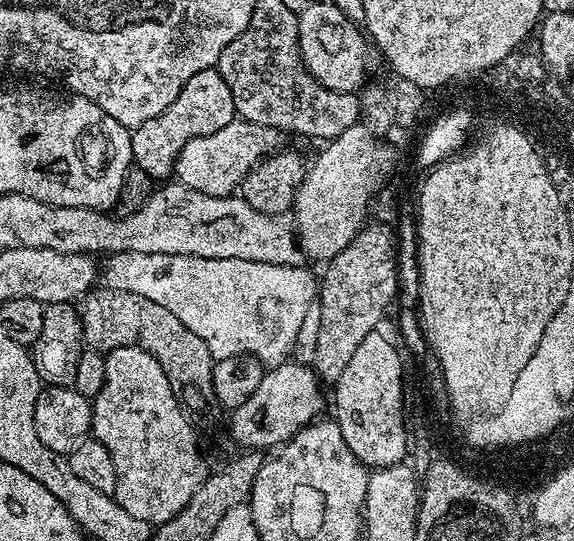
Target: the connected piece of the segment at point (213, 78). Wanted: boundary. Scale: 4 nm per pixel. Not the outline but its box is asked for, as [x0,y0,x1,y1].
[131,68,236,180]

